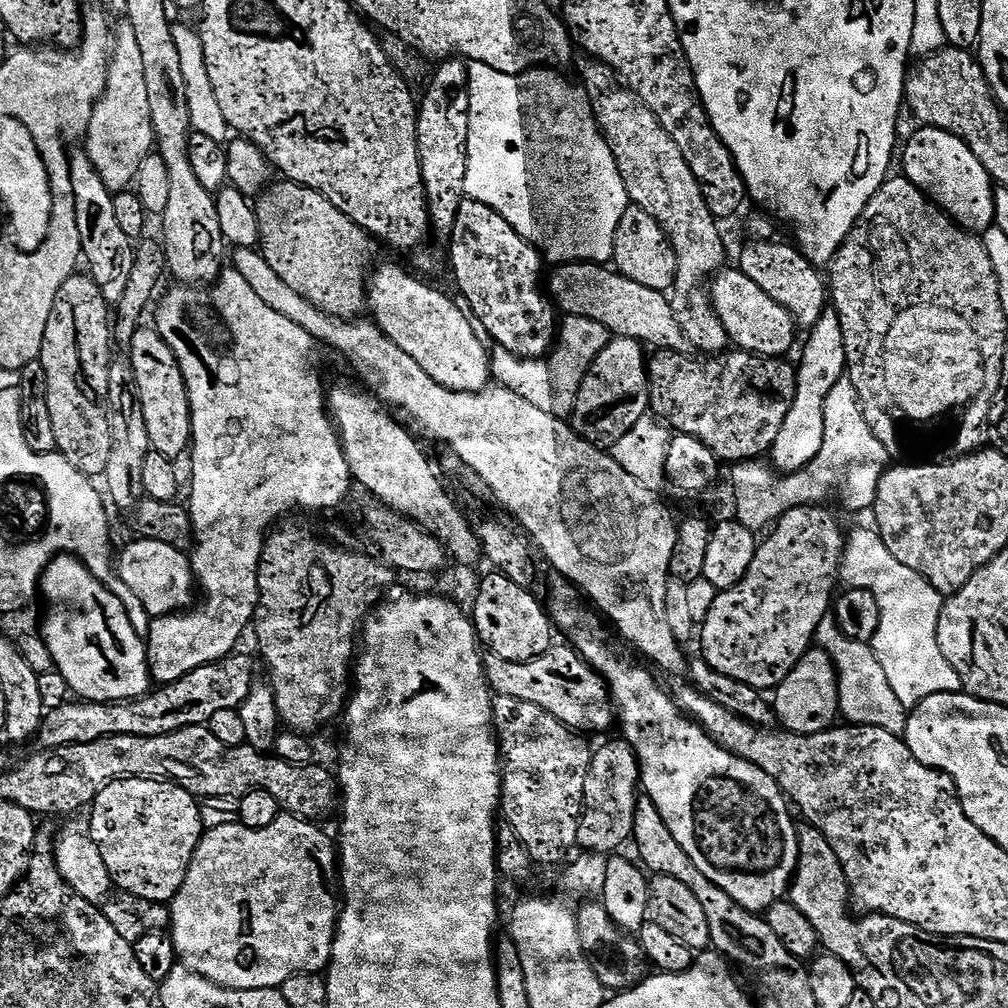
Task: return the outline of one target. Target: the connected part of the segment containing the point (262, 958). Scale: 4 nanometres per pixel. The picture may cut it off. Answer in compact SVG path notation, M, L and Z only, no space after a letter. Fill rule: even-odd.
M281 814L270 826L248 828L245 824L220 824L217 828L209 827L194 850L194 858L190 862L190 870L186 874L186 882L178 890L178 894L170 901L172 922L170 931L176 947L176 959L190 970L202 974L202 978L210 978L219 988L234 990L262 990L263 988L283 989L286 978L294 978L294 974L303 972L323 973L332 957L332 947L336 937L336 921L340 919L342 907L338 895L338 848L323 832L319 823L306 820L303 816Z

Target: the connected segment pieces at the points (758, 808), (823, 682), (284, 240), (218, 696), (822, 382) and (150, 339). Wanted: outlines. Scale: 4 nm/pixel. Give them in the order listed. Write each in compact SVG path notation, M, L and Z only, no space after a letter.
M563 578L555 582L552 608L550 604L552 623L569 636L567 639L571 647L608 683L618 724L624 727L623 739L636 751L636 760L640 763L640 783L647 799L658 806L662 822L666 822L678 846L686 850L690 862L694 862L694 866L698 866L698 870L702 870L702 874L706 874L714 886L726 890L726 894L730 894L730 898L734 898L734 902L738 902L738 906L746 911L764 914L772 903L789 895L800 857L798 824L792 821L788 813L789 801L783 787L770 778L766 770L754 766L735 752L727 752L718 742L710 739L695 720L681 712L666 688L643 668L643 663L635 664L630 657L623 656L618 649L611 648L604 641L604 632L600 629L601 617L585 603L581 593Z
M818 646L809 648L808 653L794 666L794 670L790 670L790 674L775 688L774 696L776 696L775 707L784 708L782 724L784 720L785 729L823 730L833 727L838 720L840 699L838 698L836 667L830 654L826 654Z
M281 179L279 181L280 184L276 183L277 182L269 183L268 187L260 193L254 204L256 217L258 218L258 226L260 227L259 245L262 247L266 262L270 262L270 266L274 266L274 271L277 272L278 276L282 278L292 290L298 290L298 294L302 294L308 302L314 302L314 306L318 306L318 308L326 314L337 316L343 320L354 320L363 317L366 309L369 307L368 289L370 287L370 276L368 272L364 273L364 267L375 258L376 247L378 247L377 241L359 228L349 216L342 214L342 210L338 210L338 206L334 206L334 202L330 202L328 196L324 196L322 193L316 192L312 188L296 184L292 180Z
M233 654L218 662L198 666L198 670L186 674L178 682L153 687L148 695L136 700L117 700L110 704L69 702L61 708L51 709L44 717L38 740L44 748L57 748L63 744L89 744L107 736L154 738L158 734L174 734L174 730L195 724L207 725L218 710L239 708L257 683L255 662L240 655Z
M825 307L823 314L807 336L804 353L801 354L800 360L798 359L794 402L791 403L778 437L772 443L772 451L768 454L771 467L780 474L798 472L818 456L825 437L826 400L838 380L843 378L848 370L846 346L842 338L842 322L835 308Z
M141 326L132 339L130 359L142 394L142 410L146 414L146 431L150 434L152 451L173 458L179 458L183 452L185 455L192 446L192 411L184 375L174 350L170 350L155 327Z

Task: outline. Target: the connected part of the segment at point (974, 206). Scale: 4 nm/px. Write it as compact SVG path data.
M920 126L917 129L917 132L902 144L902 175L911 184L918 186L918 190L922 190L960 227L973 234L987 232L996 222L996 188L986 166L982 166L982 162L974 158L974 150L970 150L970 146L962 142L962 138L937 128Z

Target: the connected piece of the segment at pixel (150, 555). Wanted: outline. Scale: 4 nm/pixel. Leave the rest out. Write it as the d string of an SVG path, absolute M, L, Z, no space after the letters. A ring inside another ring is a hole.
M136 538L133 544L126 545L121 552L119 549L118 571L123 581L126 582L126 586L130 586L130 590L134 590L134 594L138 594L138 598L142 598L149 617L170 616L174 612L183 612L193 607L194 599L192 600L192 595L197 595L198 585L192 569L192 561L185 549L175 548L166 542Z

